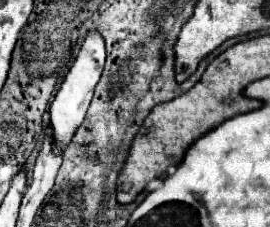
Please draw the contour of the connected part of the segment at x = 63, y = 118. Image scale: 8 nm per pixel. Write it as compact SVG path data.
M89 30L83 44L81 44L81 50L71 66L71 70L67 72L67 76L63 78L63 82L59 84L57 88L57 94L51 102L51 124L53 124L53 132L57 132L57 136L61 136L61 144L69 144L71 138L73 138L73 132L81 126L83 118L85 118L85 112L91 104L91 98L93 98L93 90L101 78L101 72L103 72L103 64L105 64L105 42L103 42L103 36L97 32L97 30Z

